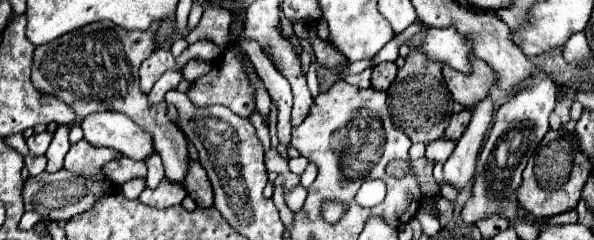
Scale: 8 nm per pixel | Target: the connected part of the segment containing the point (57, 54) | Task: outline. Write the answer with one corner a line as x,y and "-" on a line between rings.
92,23
92,25
86,25
78,31
62,35
60,39
56,39
52,43
36,47
34,65
32,65
32,83
38,91
60,97
68,107
74,109
74,113
78,117
86,117
94,111
120,111
120,113
128,115
136,125
140,125
144,131
148,131
152,135
152,143
162,157
168,179
182,183
182,179
186,175
186,165
188,165
188,151
186,151
184,135
180,133
178,127
174,127
168,121
166,103
162,103
158,107
148,105
146,93
142,93
138,87
138,67
156,49
154,47
156,29
158,29
158,23
154,23
148,31
130,31
128,33
120,27
116,27
114,23

